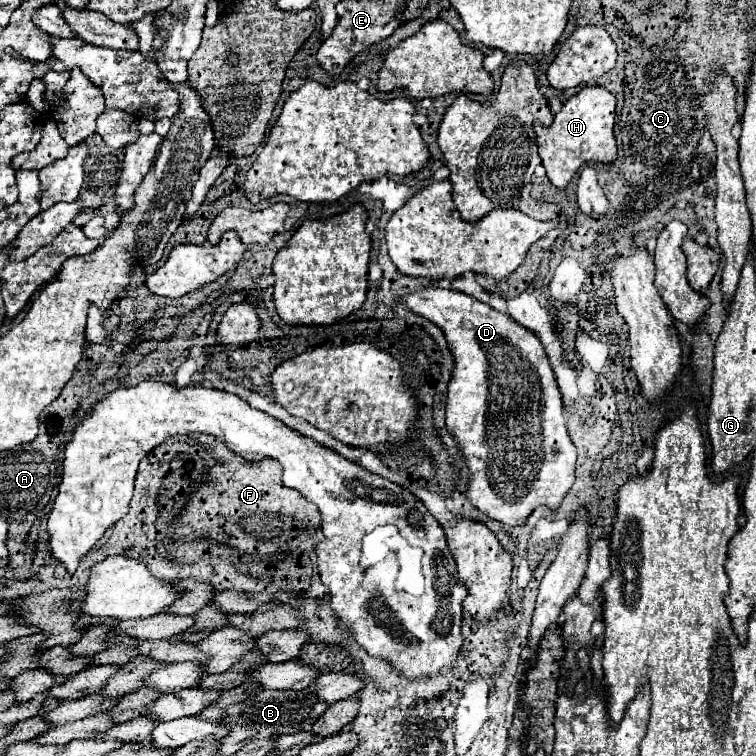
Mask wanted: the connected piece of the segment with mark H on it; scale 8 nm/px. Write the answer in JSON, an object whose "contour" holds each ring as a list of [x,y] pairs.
{"contour":[[[584,87],[578,95],[570,97],[560,113],[554,117],[550,127],[536,123],[536,143],[540,149],[542,165],[550,183],[558,189],[566,189],[576,171],[586,163],[610,165],[616,161],[616,139],[614,139],[614,117],[616,99],[604,87]]]}

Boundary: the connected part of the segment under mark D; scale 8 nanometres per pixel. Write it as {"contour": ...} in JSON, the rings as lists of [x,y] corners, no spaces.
{"contour":[[[428,287],[400,297],[404,309],[438,325],[454,357],[446,395],[446,429],[456,439],[468,467],[466,495],[490,519],[506,525],[524,525],[536,507],[556,511],[574,483],[576,447],[566,429],[562,395],[540,339],[506,313],[452,289]]]}

